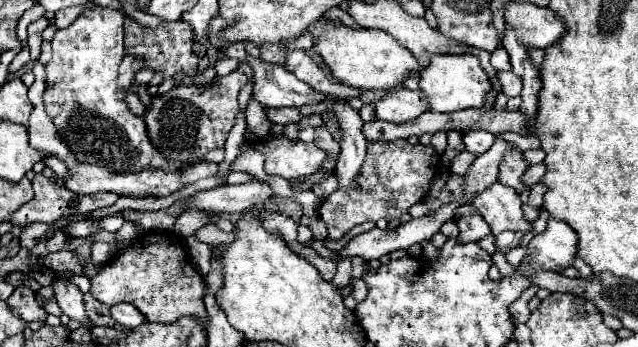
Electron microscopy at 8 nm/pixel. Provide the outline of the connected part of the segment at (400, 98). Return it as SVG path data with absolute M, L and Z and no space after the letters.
M391 88L385 90L385 96L381 96L375 102L377 120L387 122L407 122L423 114L427 108L427 102L423 98L421 90L409 90L409 88Z

